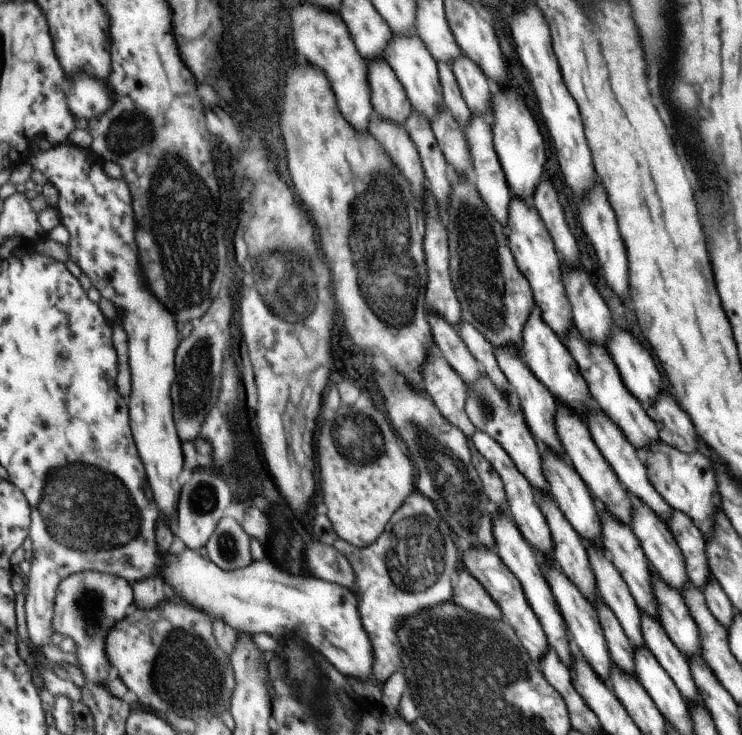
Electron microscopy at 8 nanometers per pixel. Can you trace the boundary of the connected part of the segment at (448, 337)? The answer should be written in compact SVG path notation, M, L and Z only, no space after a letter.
M430 312L432 337L437 352L446 360L446 363L461 378L465 386L473 386L481 376L478 362L469 354L465 343L461 340L454 326Z

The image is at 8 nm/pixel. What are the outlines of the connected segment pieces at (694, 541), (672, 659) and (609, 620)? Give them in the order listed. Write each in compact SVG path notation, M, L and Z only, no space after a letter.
M671 510L666 524L675 536L685 560L687 578L693 583L693 586L701 589L711 580L712 576L705 555L705 536L686 513L680 510Z
M640 612L640 615L640 631L644 646L669 675L681 696L691 705L702 705L686 656L675 648L657 617L644 612Z
M600 596L594 598L593 608L598 616L599 624L602 625L602 632L606 639L606 647L609 649L610 659L617 668L633 675L634 648L625 636L619 621Z

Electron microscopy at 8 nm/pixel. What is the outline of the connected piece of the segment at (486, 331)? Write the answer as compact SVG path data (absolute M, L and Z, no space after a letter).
M450 172L449 200L443 208L449 248L449 276L459 301L461 319L472 324L494 348L521 346L523 325L534 307L531 288L517 270L507 246L506 230L487 214L478 190L463 176Z

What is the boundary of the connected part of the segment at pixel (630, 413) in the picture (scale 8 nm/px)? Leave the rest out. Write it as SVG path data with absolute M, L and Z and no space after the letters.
M573 324L570 329L567 330L567 334L563 337L563 340L567 340L567 348L571 348L570 355L574 357L577 362L579 372L585 378L586 384L589 386L590 396L593 398L593 402L611 419L613 424L618 425L622 432L626 435L626 439L630 441L634 448L641 453L647 447L650 447L651 443L657 443L658 428L651 418L647 418L645 414L645 406L639 404L637 399L629 394L629 391L619 374L617 374L617 368L613 366L609 354L605 352L603 346L599 344L588 344Z

